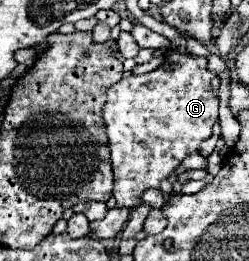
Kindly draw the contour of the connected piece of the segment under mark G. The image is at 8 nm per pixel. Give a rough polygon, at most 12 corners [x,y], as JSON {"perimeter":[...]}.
{"perimeter":[[206,58],[106,94],[116,206],[134,208],[218,122]]}

